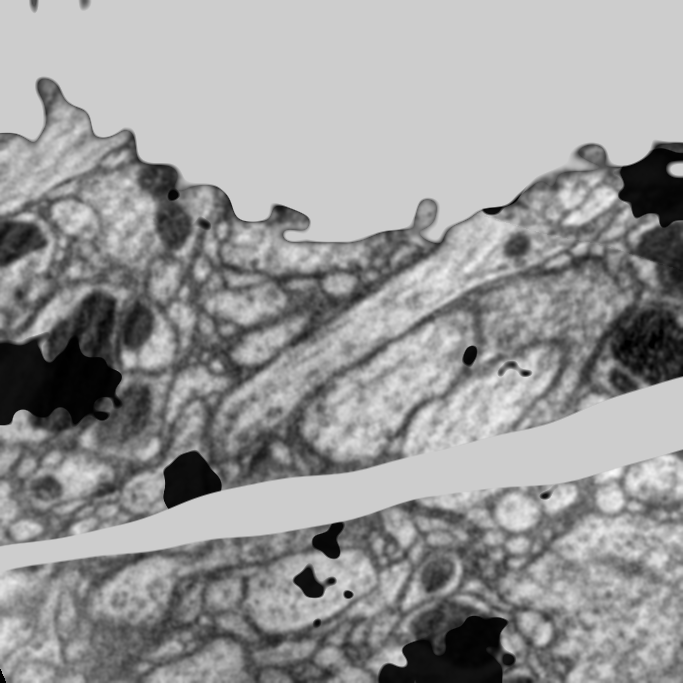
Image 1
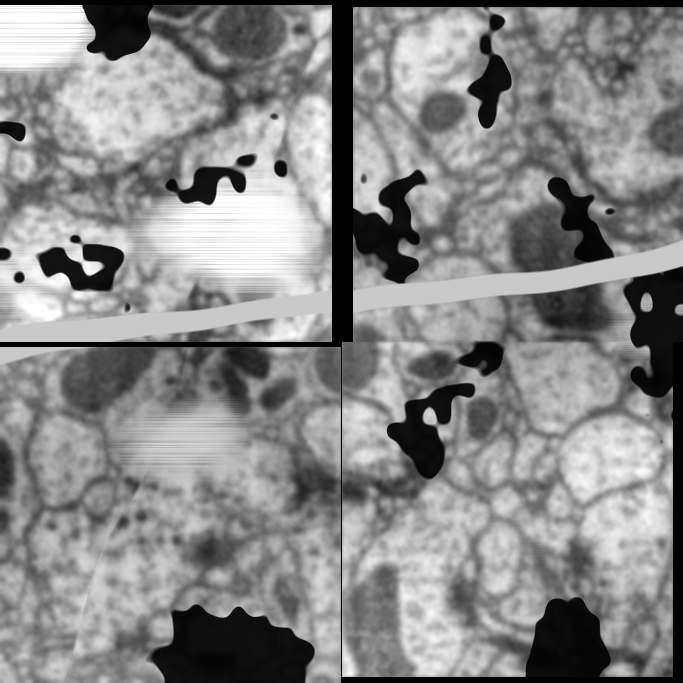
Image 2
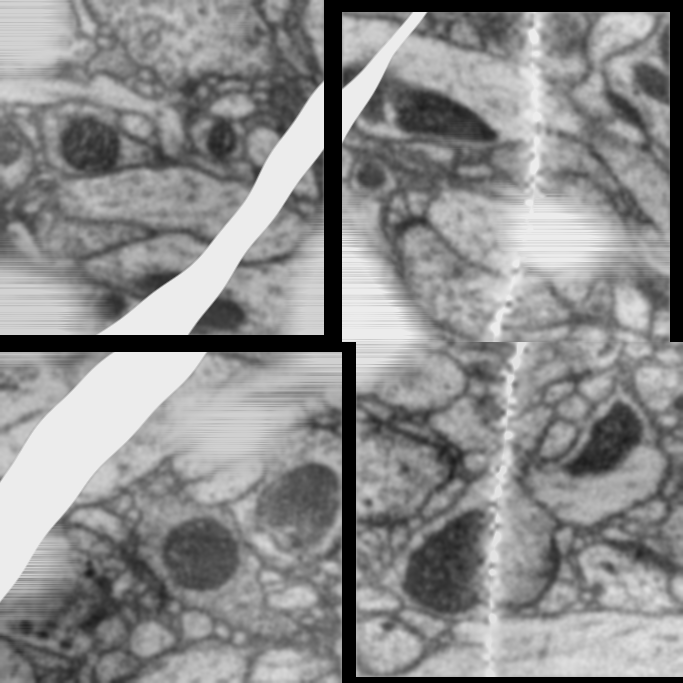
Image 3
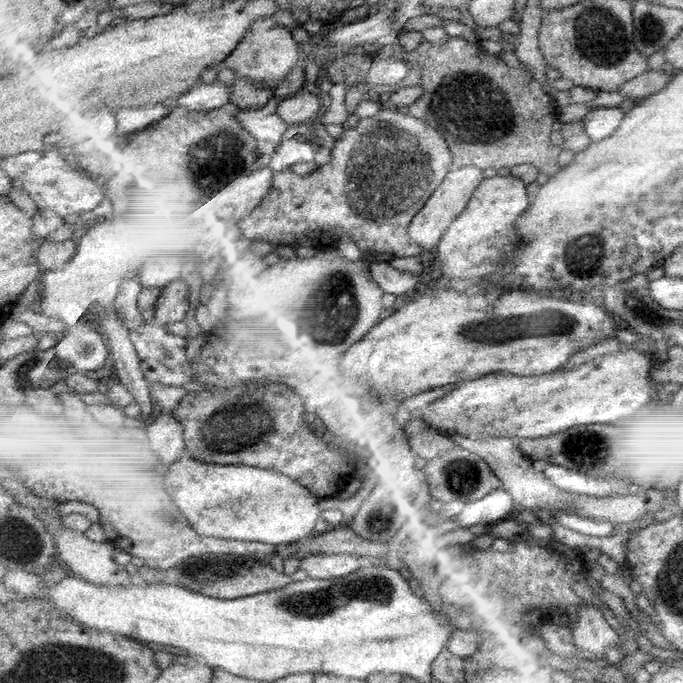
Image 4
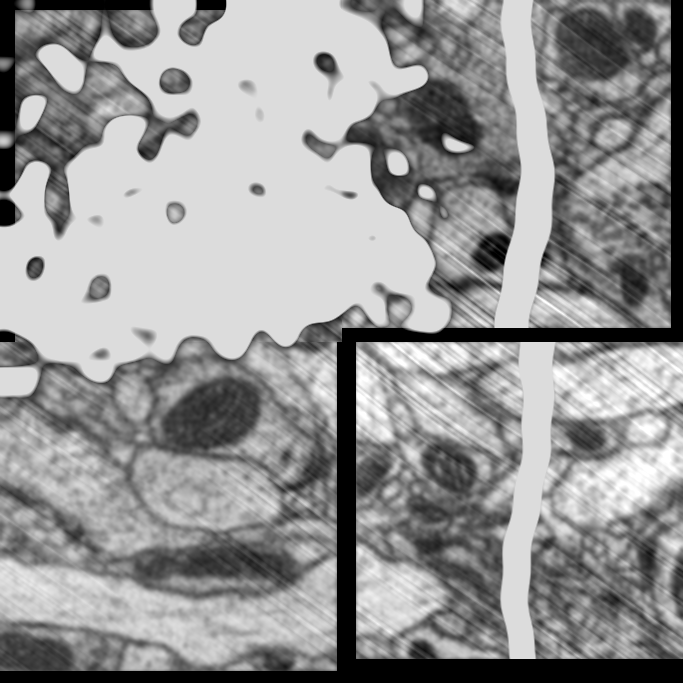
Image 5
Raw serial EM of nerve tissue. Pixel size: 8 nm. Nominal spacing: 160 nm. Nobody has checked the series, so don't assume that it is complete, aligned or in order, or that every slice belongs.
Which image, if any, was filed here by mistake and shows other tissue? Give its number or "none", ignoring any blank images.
2

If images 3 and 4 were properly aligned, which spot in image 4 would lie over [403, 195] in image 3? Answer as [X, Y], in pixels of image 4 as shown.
[337, 524]

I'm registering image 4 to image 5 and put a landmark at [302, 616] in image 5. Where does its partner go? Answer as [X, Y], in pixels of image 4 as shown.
[344, 624]

